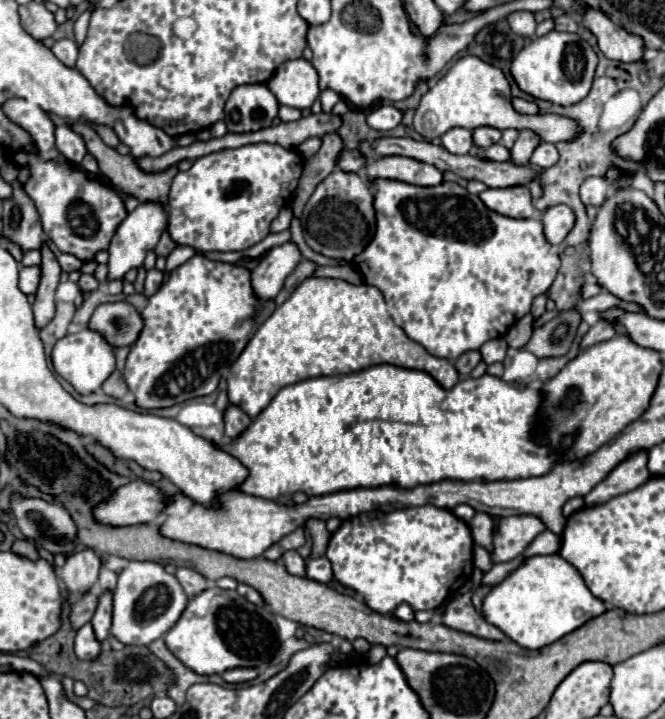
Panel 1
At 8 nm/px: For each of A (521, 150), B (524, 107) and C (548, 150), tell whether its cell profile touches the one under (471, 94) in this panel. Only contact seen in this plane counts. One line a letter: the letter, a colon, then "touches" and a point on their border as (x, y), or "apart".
A: touches (533, 131)
B: touches (518, 111)
C: touches (548, 142)

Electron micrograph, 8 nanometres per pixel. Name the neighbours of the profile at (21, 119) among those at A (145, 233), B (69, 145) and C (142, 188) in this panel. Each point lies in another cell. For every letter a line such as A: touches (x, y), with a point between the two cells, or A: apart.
A: touches (115, 231)
B: touches (61, 152)
C: touches (115, 188)

